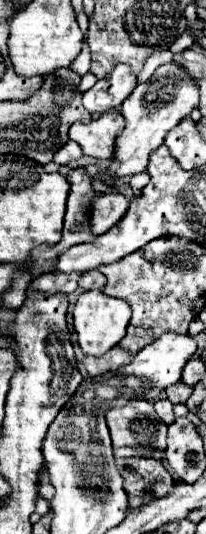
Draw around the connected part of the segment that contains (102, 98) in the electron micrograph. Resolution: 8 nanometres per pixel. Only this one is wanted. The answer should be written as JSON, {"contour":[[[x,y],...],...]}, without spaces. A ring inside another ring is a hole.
{"contour":[[[120,63],[106,79],[96,81],[96,85],[84,93],[84,107],[90,113],[106,113],[114,107],[120,107],[136,85],[138,81],[132,69]]]}

